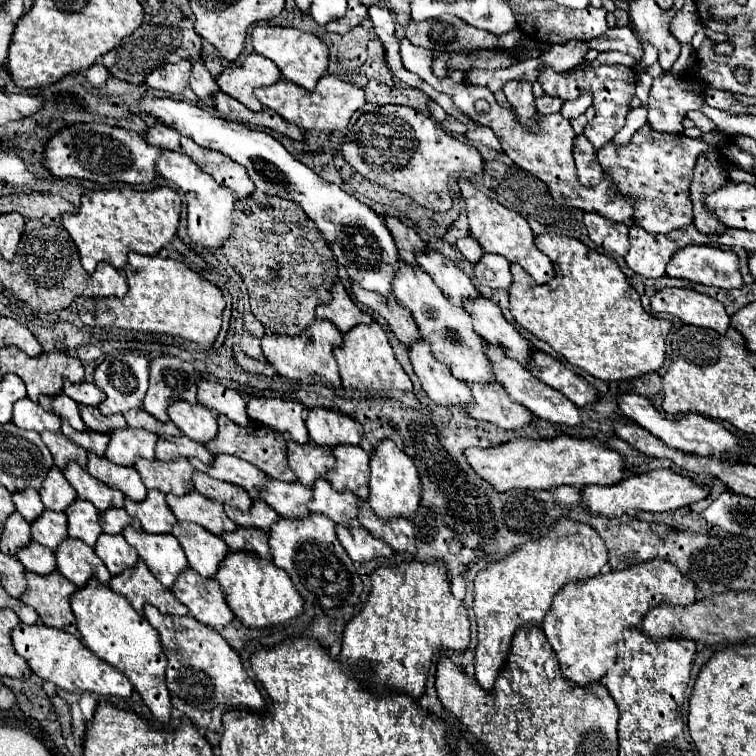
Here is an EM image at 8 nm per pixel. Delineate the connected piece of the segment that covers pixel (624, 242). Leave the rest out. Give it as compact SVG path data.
M596 213L584 215L584 225L588 229L588 237L608 253L616 253L624 257L628 253L628 225L608 221Z

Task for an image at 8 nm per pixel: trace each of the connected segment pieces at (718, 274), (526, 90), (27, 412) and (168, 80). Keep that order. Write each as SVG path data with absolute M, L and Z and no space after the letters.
M692 245L678 249L668 263L666 275L720 289L736 289L744 285L738 269L738 255L730 249L724 251L710 245Z
M508 81L508 85L504 85L502 91L508 97L512 111L516 113L520 123L532 125L532 115L536 113L532 83L530 81Z
M28 397L20 399L14 405L14 417L12 421L22 427L22 429L32 429L32 431L60 431L60 417L52 411L46 411L40 403L28 401Z
M182 59L180 63L166 63L164 67L154 69L146 77L146 85L174 95L184 95L184 99L188 101L196 101L198 97L188 89L190 69L192 69L192 63L186 59Z

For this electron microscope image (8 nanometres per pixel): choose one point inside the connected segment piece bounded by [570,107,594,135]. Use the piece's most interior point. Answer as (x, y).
(579, 123)

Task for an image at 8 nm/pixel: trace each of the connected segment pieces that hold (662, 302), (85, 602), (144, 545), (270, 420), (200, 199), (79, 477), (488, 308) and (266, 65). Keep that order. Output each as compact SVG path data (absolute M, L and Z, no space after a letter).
M660 289L650 299L650 305L658 313L670 313L684 323L708 327L718 333L726 333L730 325L724 305L694 289Z
M98 579L88 581L76 593L72 593L70 607L76 617L76 629L80 631L86 647L94 651L100 659L110 663L112 667L120 669L130 679L134 689L142 695L152 715L160 723L168 723L172 703L164 679L166 657L160 645L160 637L156 629L148 623L148 619L138 615L126 597L118 595Z
M124 527L122 535L138 551L138 555L144 559L144 563L154 573L154 577L164 587L172 589L178 573L188 565L186 555L180 549L176 537L170 533L152 535L146 531L136 531L134 527Z
M250 395L246 411L252 421L260 421L262 425L268 425L280 433L290 433L296 443L308 443L308 431L304 423L306 407L298 399Z
M162 151L160 159L156 161L156 173L164 179L170 179L186 195L190 239L198 247L208 249L208 251L224 245L224 241L228 239L228 233L232 229L232 207L234 207L232 191L228 187L216 183L214 177L200 171L200 167L194 165L194 161L188 155L178 153L178 151Z
M70 461L64 469L64 475L66 475L68 483L76 489L78 497L92 501L98 511L104 511L110 507L124 507L124 495L120 489L114 489L114 487L104 485L102 481L94 479L78 463Z
M478 295L474 299L464 297L460 299L460 303L472 317L474 329L484 341L492 341L492 345L500 345L504 353L508 353L508 357L520 361L522 365L528 363L532 345L514 329L512 323L504 319L500 307L494 301Z
M250 53L240 67L224 69L216 77L216 83L218 83L220 91L234 97L242 105L246 105L250 111L262 111L262 105L254 97L252 91L256 87L272 85L278 79L280 79L280 71L272 61L264 59L258 53Z

